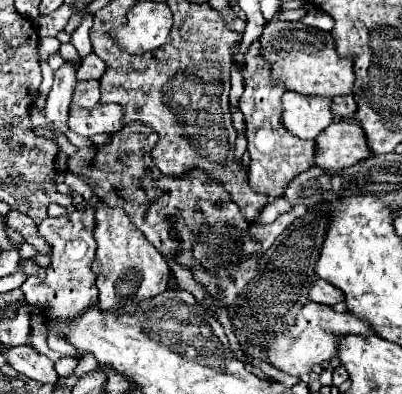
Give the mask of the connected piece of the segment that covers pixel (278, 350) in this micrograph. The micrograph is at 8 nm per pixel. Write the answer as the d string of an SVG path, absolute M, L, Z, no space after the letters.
M306 303L294 321L294 327L288 331L280 331L274 333L272 343L268 343L268 347L264 349L268 363L288 375L300 377L304 373L310 373L310 369L314 365L320 365L324 361L330 361L332 357L336 357L336 345L344 335L372 335L374 331L370 329L368 323L364 323L362 319L350 315L350 313L336 313L326 305L318 305L318 303Z

